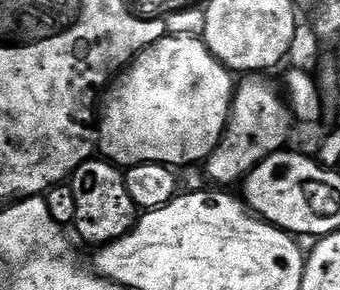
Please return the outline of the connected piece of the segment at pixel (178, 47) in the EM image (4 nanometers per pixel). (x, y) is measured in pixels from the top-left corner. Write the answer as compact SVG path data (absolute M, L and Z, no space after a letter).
M166 35L147 47L108 86L99 113L97 149L104 160L128 167L139 163L159 163L170 167L204 162L221 141L229 124L229 110L235 92L234 74L211 55L201 37Z

